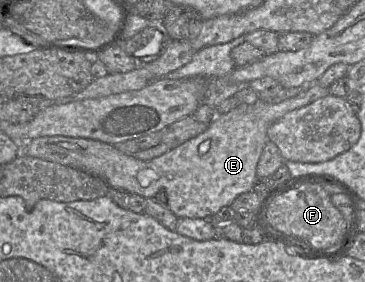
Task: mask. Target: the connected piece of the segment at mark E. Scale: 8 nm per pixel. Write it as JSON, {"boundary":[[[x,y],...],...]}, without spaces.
{"boundary":[[[315,82],[305,92],[279,103],[258,100],[251,105],[239,105],[226,114],[216,115],[208,128],[198,136],[148,161],[124,154],[116,146],[109,143],[68,136],[44,136],[20,143],[22,145],[21,153],[87,172],[103,179],[109,187],[122,189],[130,194],[138,194],[144,198],[160,198],[178,220],[209,219],[220,209],[230,206],[240,195],[253,191],[253,185],[257,180],[257,164],[264,146],[268,142],[267,131],[270,125],[287,113],[329,94],[329,88],[322,87],[318,82]]]}

